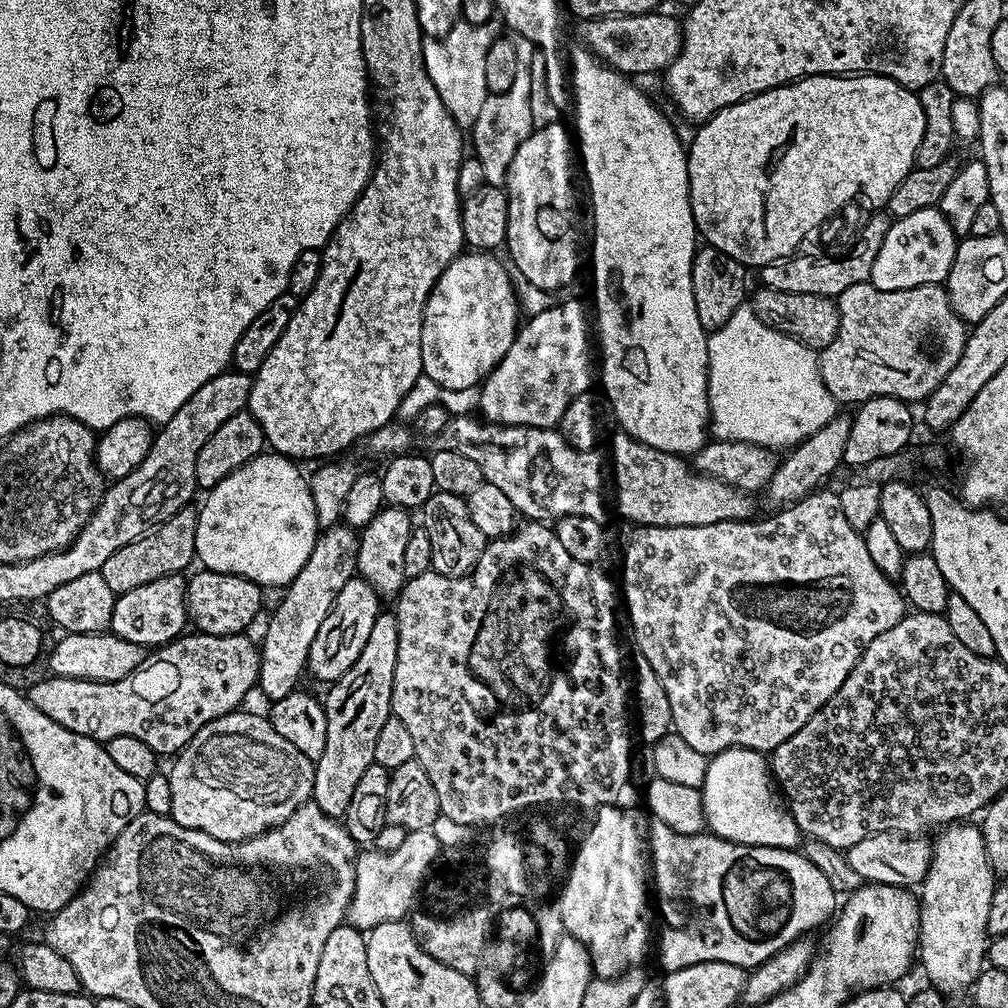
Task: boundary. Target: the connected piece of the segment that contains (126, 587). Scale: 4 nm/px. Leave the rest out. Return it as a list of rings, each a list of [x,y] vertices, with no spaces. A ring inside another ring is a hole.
[[[189,506],[178,510],[169,519],[157,524],[152,531],[140,536],[134,542],[122,546],[122,550],[114,550],[106,562],[102,562],[100,573],[106,578],[106,586],[114,593],[138,590],[138,586],[146,586],[158,578],[166,578],[176,573],[183,573],[188,563],[195,561],[195,530],[198,527],[199,514],[195,507]]]

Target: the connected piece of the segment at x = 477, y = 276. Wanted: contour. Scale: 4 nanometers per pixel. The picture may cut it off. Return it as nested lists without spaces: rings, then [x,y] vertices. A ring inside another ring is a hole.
[[[479,250],[454,257],[428,295],[422,322],[423,373],[444,388],[465,390],[479,385],[510,350],[521,327],[513,277],[508,277],[506,264],[504,269],[503,262],[494,257]]]

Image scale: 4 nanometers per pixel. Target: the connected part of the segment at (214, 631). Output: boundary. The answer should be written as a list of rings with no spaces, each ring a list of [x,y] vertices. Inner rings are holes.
[[[197,571],[186,580],[187,619],[192,624],[196,623],[195,631],[206,636],[239,636],[247,633],[260,612],[261,586],[234,574]]]

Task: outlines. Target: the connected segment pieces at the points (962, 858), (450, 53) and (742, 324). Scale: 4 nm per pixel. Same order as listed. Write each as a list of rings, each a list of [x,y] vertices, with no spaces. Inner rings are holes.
[[[953,822],[932,844],[932,861],[923,884],[918,888],[920,902],[920,939],[918,941],[918,964],[928,975],[927,983],[939,992],[951,994],[967,989],[974,983],[986,967],[986,953],[990,943],[988,919],[990,918],[990,898],[998,877],[992,871],[986,858],[986,842],[979,827],[972,822]]]
[[[458,22],[445,36],[428,38],[424,42],[426,74],[430,74],[430,82],[434,82],[454,122],[464,130],[471,129],[475,119],[478,118],[483,102],[489,95],[486,86],[486,50],[490,50],[490,46],[498,39],[498,32],[492,27],[491,23]]]
[[[748,306],[739,308],[726,326],[708,337],[708,406],[710,430],[718,440],[744,440],[773,450],[801,444],[838,412],[835,398],[826,390],[826,382],[822,382],[817,353],[766,326]]]

